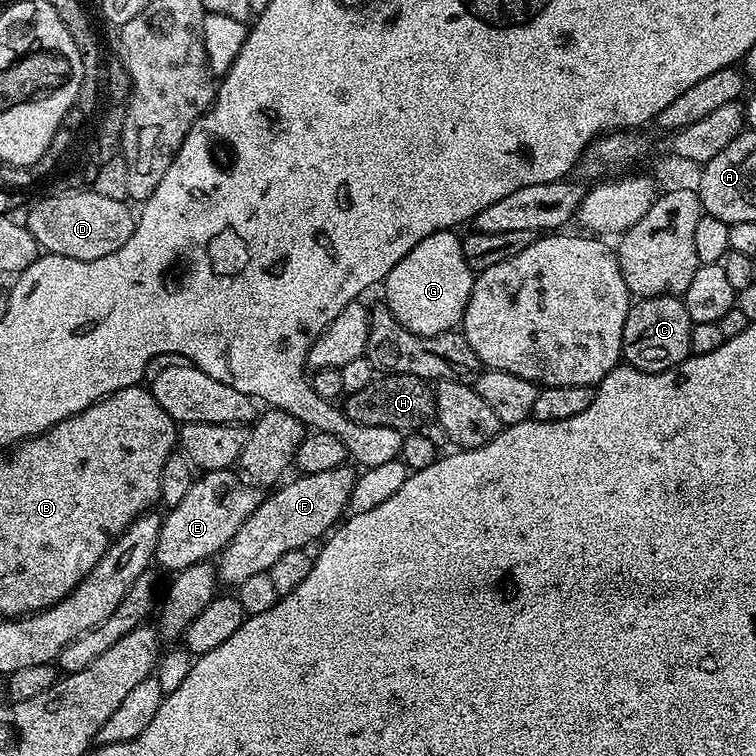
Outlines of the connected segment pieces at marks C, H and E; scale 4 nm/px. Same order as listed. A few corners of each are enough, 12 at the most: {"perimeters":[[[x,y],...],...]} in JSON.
{"perimeters":[[[678,296],[637,299],[623,359],[643,372],[687,360],[693,322]],[[384,374],[343,397],[355,424],[420,430],[436,418],[427,380]],[[232,468],[163,513],[155,563],[219,557],[262,496]]]}

